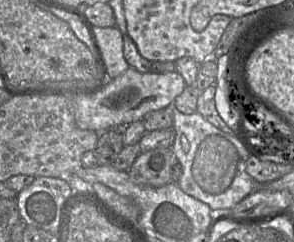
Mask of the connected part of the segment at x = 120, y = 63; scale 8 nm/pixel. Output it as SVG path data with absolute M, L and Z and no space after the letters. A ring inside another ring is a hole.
M94 26L93 30L105 62L107 79L113 79L130 67L124 58L123 35L116 26Z

